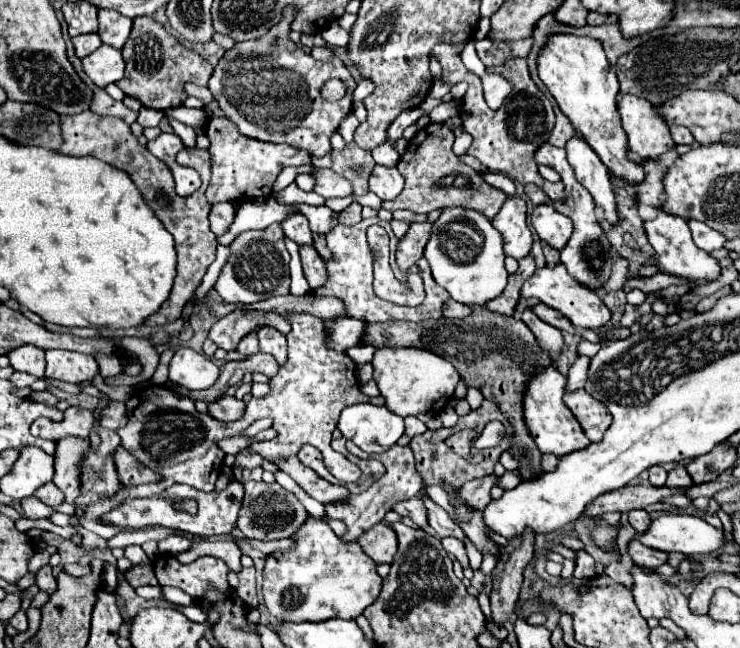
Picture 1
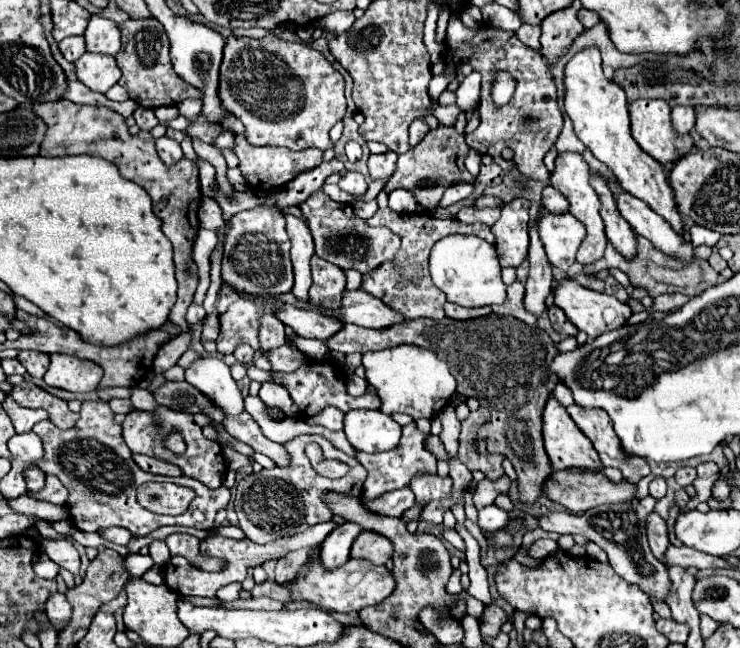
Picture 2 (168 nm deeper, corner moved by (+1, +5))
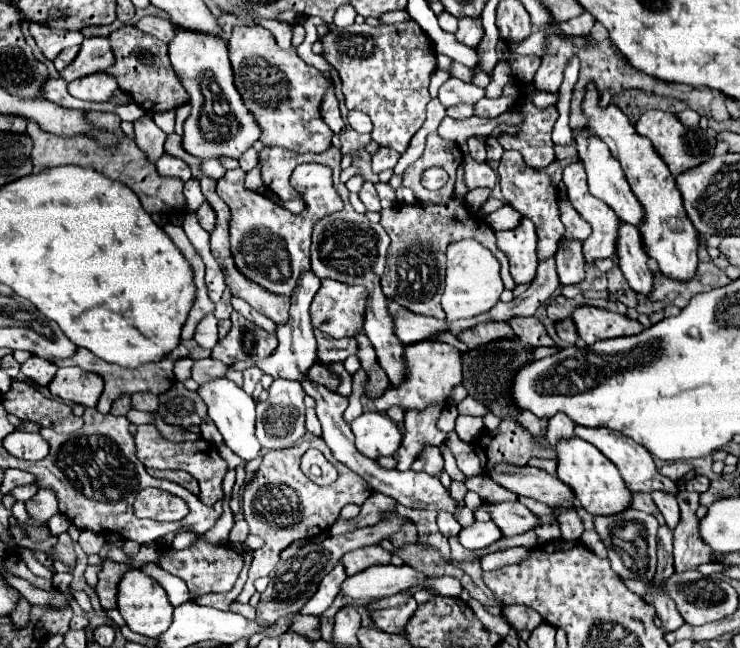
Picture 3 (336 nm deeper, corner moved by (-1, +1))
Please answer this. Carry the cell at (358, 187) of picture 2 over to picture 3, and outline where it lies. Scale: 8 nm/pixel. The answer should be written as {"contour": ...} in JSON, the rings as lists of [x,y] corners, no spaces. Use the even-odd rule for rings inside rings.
{"contour":[[[364,182],[364,184],[362,184],[362,188],[360,188],[360,192],[358,192],[358,196],[360,196],[360,200],[364,202],[366,210],[380,212],[378,192],[376,192],[376,188],[374,188],[374,184],[372,184],[372,182]]]}

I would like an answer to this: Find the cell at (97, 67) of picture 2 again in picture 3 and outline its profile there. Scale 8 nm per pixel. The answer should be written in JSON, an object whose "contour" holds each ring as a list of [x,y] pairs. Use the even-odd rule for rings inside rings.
{"contour":[[[106,72],[98,74],[88,74],[86,78],[76,78],[74,82],[68,84],[68,92],[80,100],[90,100],[90,102],[106,102],[116,90],[116,78]]]}

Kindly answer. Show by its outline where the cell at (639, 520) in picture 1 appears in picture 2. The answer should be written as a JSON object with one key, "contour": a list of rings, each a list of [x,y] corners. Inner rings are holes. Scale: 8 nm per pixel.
{"contour":[[[656,512],[648,516],[648,542],[654,556],[664,564],[664,554],[666,554],[666,548],[670,546],[670,540],[668,540],[666,522]]]}

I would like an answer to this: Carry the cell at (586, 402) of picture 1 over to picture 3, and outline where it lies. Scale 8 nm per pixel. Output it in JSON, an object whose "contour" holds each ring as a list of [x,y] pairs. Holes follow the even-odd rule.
{"contour":[[[578,424],[574,426],[574,434],[578,438],[594,444],[620,470],[620,476],[624,478],[624,484],[632,492],[652,492],[652,490],[666,490],[666,492],[672,492],[672,494],[678,492],[676,484],[656,470],[656,464],[654,464],[652,456],[648,454],[648,450],[644,446],[640,446],[638,442],[634,442],[632,438],[626,438],[624,434],[618,434],[616,430],[610,430],[610,428],[590,428],[590,426],[578,426]]]}

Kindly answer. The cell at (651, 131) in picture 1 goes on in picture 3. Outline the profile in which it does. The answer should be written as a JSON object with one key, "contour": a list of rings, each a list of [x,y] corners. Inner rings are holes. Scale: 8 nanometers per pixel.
{"contour":[[[662,110],[644,112],[636,124],[636,132],[652,142],[654,150],[660,154],[660,158],[666,162],[666,166],[674,176],[706,162],[714,154],[714,146],[716,146],[716,138],[710,138],[702,128],[686,128],[680,124],[680,120],[674,114]]]}

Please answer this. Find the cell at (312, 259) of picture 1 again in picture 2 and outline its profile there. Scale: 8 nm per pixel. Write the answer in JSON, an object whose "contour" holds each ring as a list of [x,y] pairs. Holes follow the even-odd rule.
{"contour":[[[312,256],[312,278],[314,278],[314,284],[310,288],[312,306],[328,308],[334,314],[326,316],[338,318],[336,314],[342,308],[342,296],[346,290],[346,274],[338,270],[338,266],[332,266],[322,258]]]}

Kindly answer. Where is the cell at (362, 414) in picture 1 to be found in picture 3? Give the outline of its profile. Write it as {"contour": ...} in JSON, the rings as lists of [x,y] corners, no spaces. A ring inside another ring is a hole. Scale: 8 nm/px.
{"contour":[[[366,412],[358,416],[350,426],[356,436],[358,452],[362,452],[368,458],[392,456],[400,446],[402,434],[386,414]]]}

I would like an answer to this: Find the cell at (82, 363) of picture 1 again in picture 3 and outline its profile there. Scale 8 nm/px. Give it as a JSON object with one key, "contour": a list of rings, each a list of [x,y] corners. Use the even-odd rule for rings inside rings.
{"contour":[[[70,366],[70,368],[58,368],[48,388],[54,396],[60,396],[64,400],[78,402],[82,406],[96,406],[104,388],[104,380],[94,372]]]}

